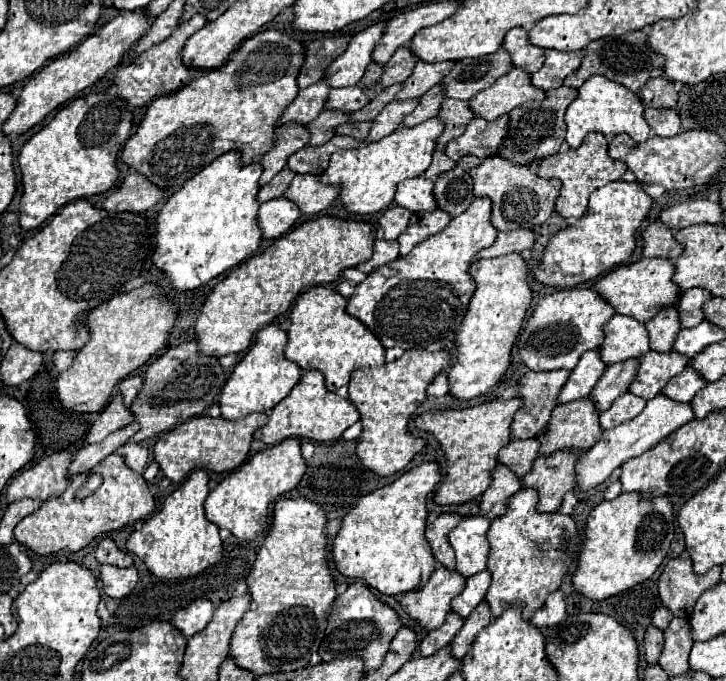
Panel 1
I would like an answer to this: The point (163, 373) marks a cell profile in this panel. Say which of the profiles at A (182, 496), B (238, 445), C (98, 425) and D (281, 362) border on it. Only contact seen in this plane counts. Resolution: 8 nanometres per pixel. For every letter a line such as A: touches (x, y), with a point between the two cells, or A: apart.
A: apart
B: touches (181, 423)
C: touches (133, 413)
D: touches (223, 386)

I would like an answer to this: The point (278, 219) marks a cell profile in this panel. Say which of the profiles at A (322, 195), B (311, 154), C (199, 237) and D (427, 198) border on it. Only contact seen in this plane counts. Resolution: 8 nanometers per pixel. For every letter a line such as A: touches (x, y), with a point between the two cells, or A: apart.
A: touches (295, 204)
B: apart
C: touches (258, 223)
D: apart

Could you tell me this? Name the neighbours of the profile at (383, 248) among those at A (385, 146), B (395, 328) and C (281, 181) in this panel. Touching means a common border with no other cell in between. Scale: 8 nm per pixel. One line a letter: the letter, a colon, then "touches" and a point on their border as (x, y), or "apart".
A: apart
B: touches (383, 265)
C: apart

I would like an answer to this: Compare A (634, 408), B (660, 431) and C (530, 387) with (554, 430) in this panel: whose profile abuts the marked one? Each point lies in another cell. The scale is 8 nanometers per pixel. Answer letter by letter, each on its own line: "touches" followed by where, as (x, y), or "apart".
A: touches (598, 421)
B: touches (595, 442)
C: touches (548, 421)

